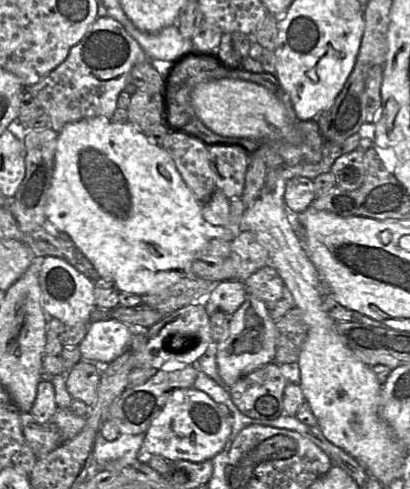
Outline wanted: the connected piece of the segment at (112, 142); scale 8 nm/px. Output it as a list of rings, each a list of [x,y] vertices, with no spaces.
[[[94,117],[66,124],[58,133],[55,152],[54,173],[49,197],[46,203],[46,219],[58,232],[66,233],[77,248],[85,255],[98,271],[101,278],[111,281],[120,292],[139,296],[154,295],[170,288],[191,275],[191,265],[196,255],[204,249],[210,239],[206,235],[206,221],[200,203],[185,184],[169,154],[151,142],[146,134],[131,123],[115,123],[111,119]]]

